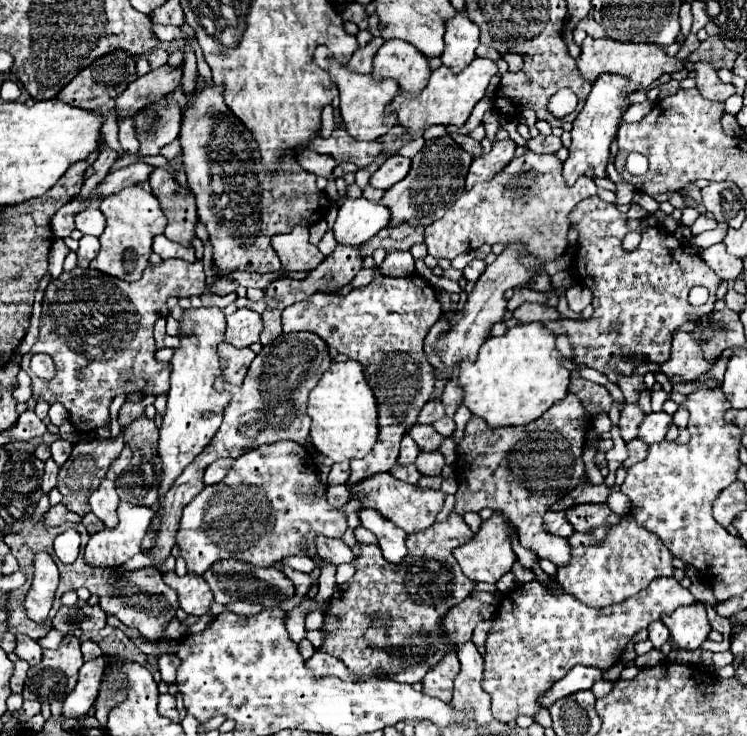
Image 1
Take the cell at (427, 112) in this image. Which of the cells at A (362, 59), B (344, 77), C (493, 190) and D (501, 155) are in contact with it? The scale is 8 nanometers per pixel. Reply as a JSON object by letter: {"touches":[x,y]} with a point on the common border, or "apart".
{"A":"apart","B":{"touches":[393,100]},"C":"apart","D":"apart"}

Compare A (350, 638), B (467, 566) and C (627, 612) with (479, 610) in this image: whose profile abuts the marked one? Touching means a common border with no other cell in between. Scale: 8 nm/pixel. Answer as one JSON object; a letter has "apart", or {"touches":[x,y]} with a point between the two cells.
{"A":{"touches":[443,619]},"B":"apart","C":{"touches":[495,613]}}

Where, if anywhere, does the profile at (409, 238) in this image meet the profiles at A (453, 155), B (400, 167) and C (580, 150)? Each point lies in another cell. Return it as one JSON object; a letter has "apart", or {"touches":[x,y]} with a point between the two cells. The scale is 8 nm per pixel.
{"A":{"touches":[407,223]},"B":"apart","C":"apart"}

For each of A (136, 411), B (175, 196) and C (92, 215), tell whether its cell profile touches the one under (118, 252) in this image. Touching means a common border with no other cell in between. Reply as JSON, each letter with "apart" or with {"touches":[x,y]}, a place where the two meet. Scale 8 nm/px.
{"A":"apart","B":{"touches":[161,210]},"C":{"touches":[104,221]}}

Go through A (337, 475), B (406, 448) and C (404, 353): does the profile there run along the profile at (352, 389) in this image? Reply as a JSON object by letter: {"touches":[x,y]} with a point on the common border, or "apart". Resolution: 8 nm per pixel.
{"A":{"touches":[342,460]},"B":"apart","C":{"touches":[377,407]}}

